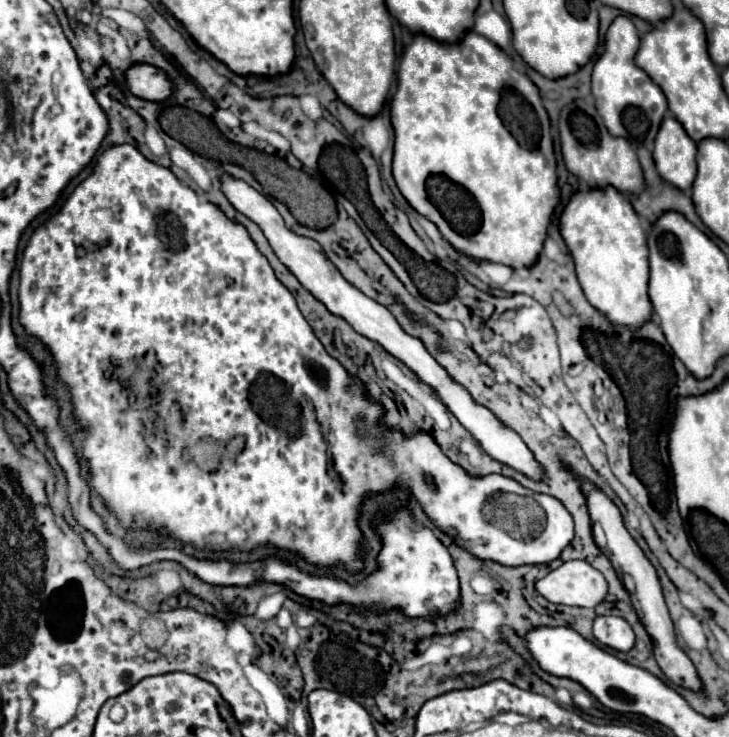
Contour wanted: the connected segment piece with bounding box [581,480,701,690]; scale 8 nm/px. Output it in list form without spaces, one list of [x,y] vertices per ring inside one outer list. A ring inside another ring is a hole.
[[[583,480],[581,482],[581,492],[587,498],[587,508],[591,514],[591,524],[593,524],[593,536],[597,546],[603,550],[603,554],[611,560],[619,580],[623,582],[623,586],[627,588],[627,592],[631,594],[631,602],[633,608],[639,614],[639,620],[643,622],[645,630],[649,632],[653,646],[655,646],[655,660],[659,664],[659,668],[663,670],[663,674],[677,686],[683,688],[691,688],[691,690],[701,690],[701,680],[697,676],[697,670],[693,666],[693,662],[689,660],[689,656],[679,648],[677,640],[675,640],[675,630],[673,630],[673,622],[671,616],[667,612],[665,600],[663,600],[663,592],[661,592],[661,582],[657,576],[657,570],[653,568],[653,564],[647,560],[647,556],[643,554],[643,550],[637,546],[637,542],[631,538],[631,534],[627,532],[621,512],[615,506],[615,502],[603,492],[599,490],[593,482]]]

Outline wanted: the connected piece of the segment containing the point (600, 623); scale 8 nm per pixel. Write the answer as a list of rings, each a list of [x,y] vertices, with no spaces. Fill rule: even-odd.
[[[599,616],[593,624],[595,638],[619,652],[629,652],[635,646],[635,632],[623,618],[617,616]]]

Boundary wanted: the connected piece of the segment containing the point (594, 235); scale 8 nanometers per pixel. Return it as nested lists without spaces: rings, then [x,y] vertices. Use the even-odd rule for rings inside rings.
[[[613,186],[605,188],[589,188],[579,190],[571,196],[569,204],[563,208],[559,218],[559,232],[569,248],[569,254],[575,260],[575,270],[579,284],[589,300],[599,312],[603,312],[613,324],[623,324],[629,328],[639,328],[643,322],[651,318],[651,302],[647,296],[647,280],[649,280],[649,262],[647,262],[647,240],[633,210],[631,202],[623,192]]]

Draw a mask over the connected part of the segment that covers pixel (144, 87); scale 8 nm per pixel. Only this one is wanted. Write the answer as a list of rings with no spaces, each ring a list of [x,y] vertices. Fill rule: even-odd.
[[[135,64],[125,72],[125,78],[129,90],[143,100],[163,102],[165,98],[169,98],[169,94],[173,94],[173,82],[161,68],[149,64]]]

